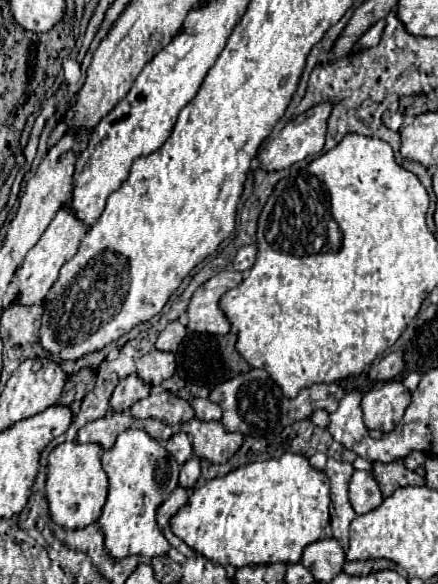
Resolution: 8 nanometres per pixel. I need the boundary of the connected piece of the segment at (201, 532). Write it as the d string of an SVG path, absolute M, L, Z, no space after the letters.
M285 453L279 459L247 463L225 477L209 479L193 491L169 525L193 551L219 565L299 563L301 551L325 537L329 489L327 475L311 467L305 455Z

